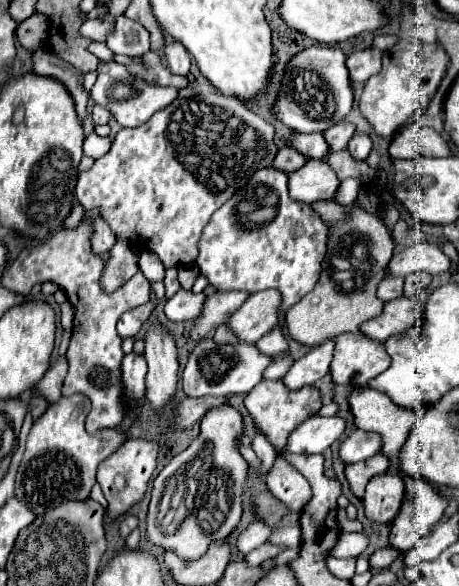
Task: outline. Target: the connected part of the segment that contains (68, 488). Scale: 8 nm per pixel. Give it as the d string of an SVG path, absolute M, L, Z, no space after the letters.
M76 393L50 403L46 413L34 421L16 475L16 499L22 501L34 515L44 515L48 509L54 509L64 501L86 499L96 483L98 465L126 441L124 433L118 429L98 429L90 435L84 429L90 409L90 399Z

